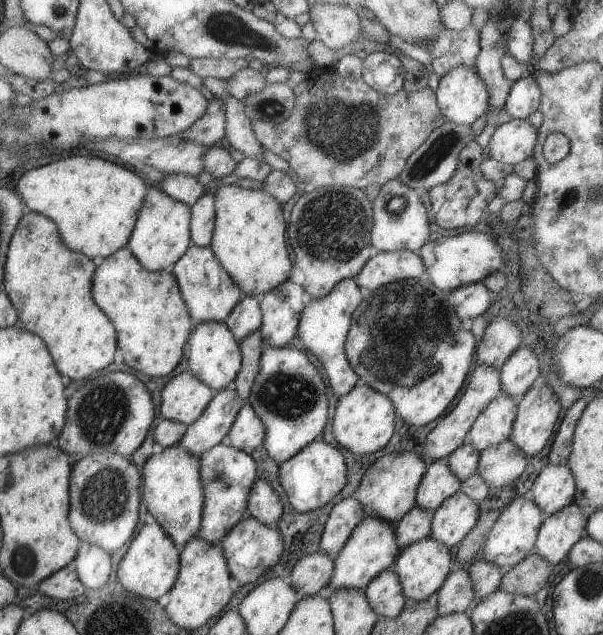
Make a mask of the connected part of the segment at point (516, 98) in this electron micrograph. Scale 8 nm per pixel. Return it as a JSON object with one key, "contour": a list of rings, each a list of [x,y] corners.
{"contour":[[[528,75],[515,81],[507,92],[503,107],[512,118],[526,119],[540,106],[540,89]]]}

